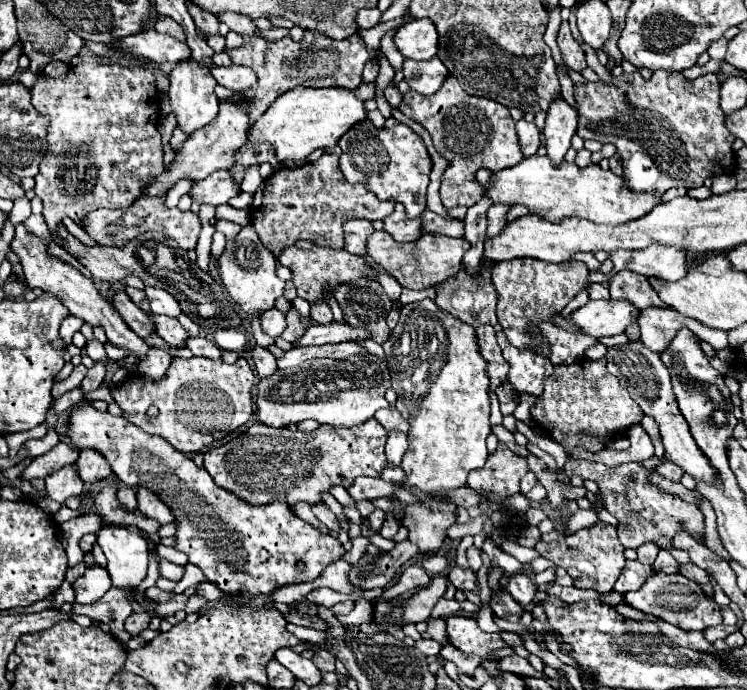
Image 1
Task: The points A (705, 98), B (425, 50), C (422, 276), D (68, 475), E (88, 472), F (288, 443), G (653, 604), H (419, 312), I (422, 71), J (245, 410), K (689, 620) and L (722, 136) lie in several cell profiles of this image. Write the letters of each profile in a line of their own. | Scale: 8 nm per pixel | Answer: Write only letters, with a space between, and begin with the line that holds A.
A L
B
C
D
E
F
G K
H
I
J

